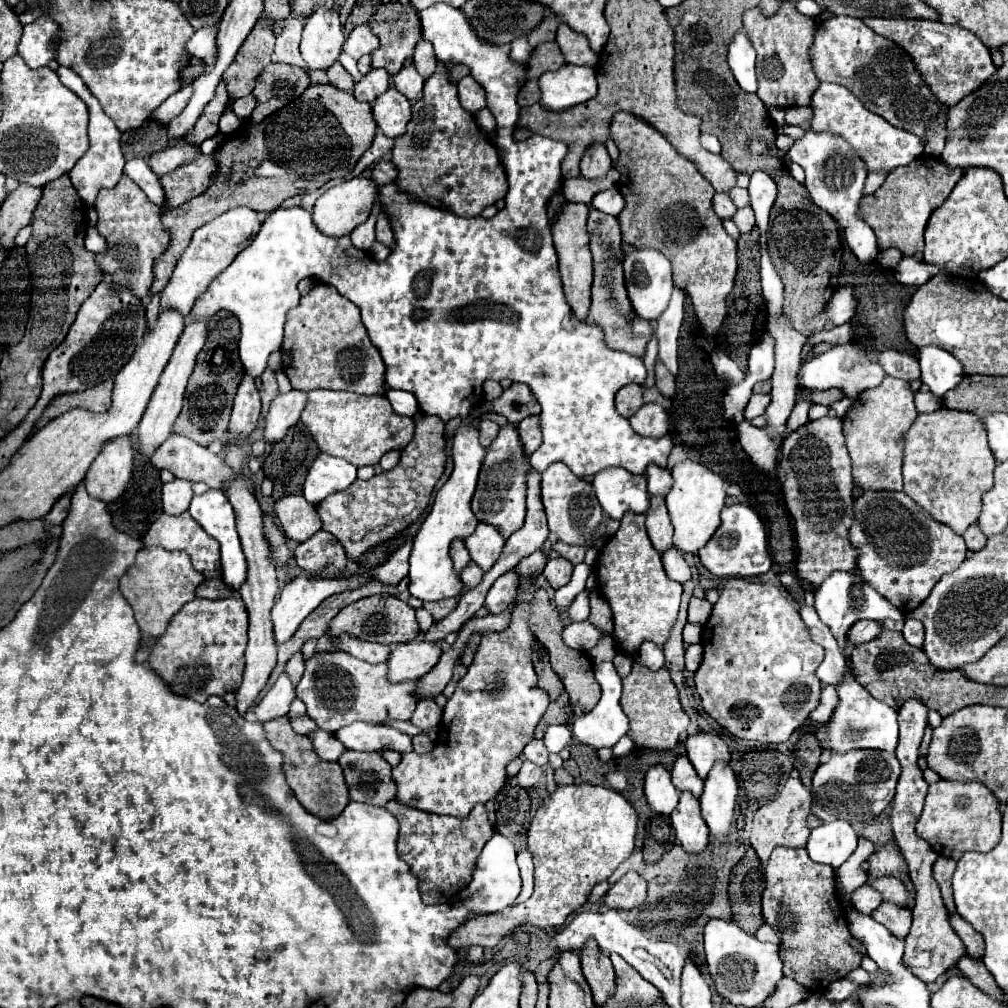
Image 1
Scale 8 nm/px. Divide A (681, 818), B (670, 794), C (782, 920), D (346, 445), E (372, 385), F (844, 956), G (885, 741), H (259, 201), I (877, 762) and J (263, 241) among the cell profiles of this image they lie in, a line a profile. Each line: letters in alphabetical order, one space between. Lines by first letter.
A
B
C F
D
E
G
H
I
J

